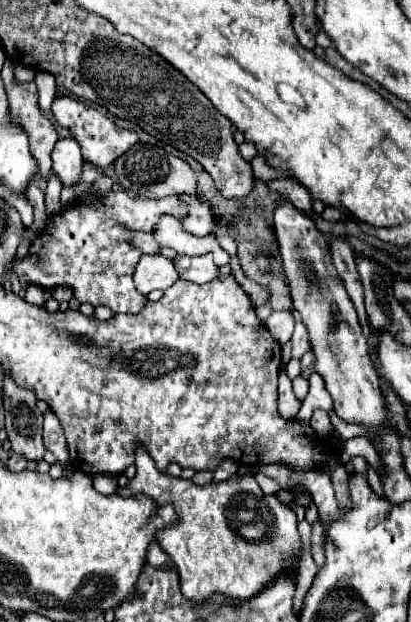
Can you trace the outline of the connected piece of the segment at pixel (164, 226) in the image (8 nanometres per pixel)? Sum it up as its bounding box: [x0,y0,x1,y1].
[151,215,211,255]

